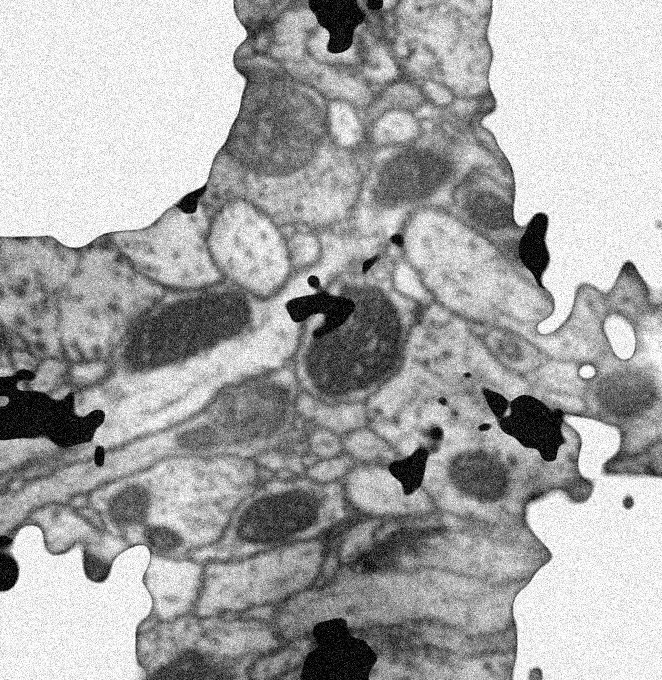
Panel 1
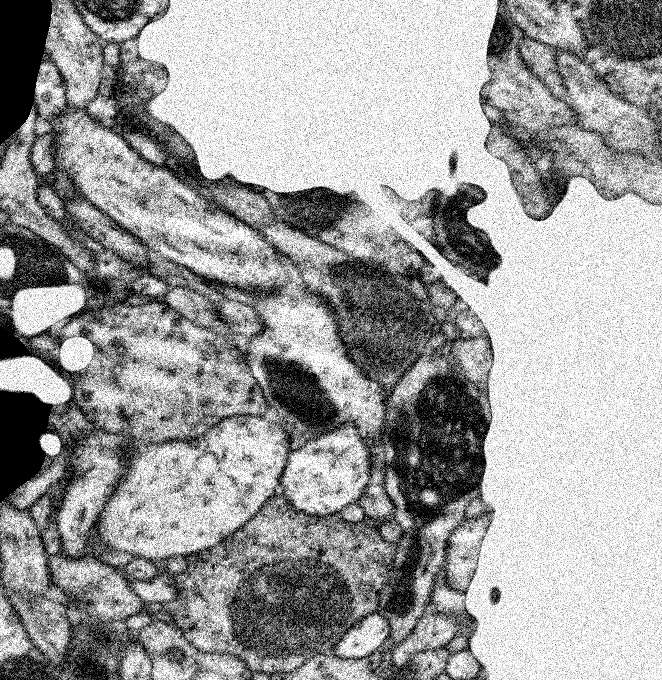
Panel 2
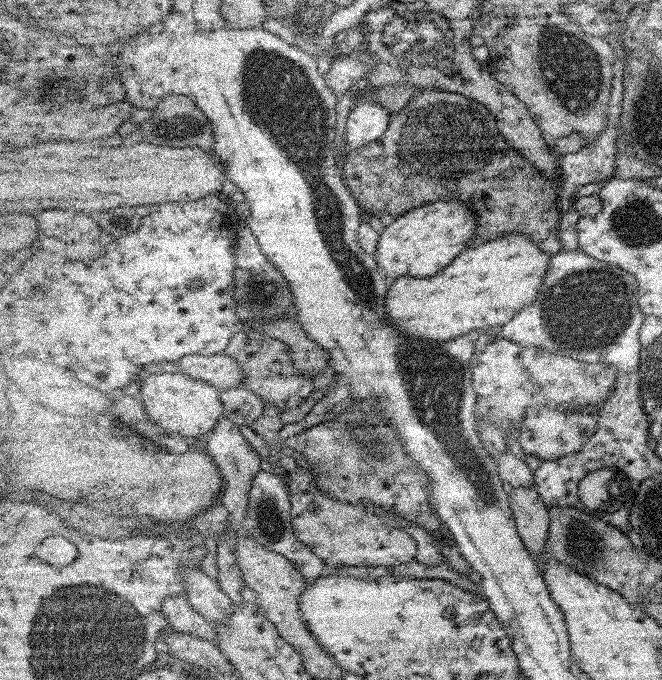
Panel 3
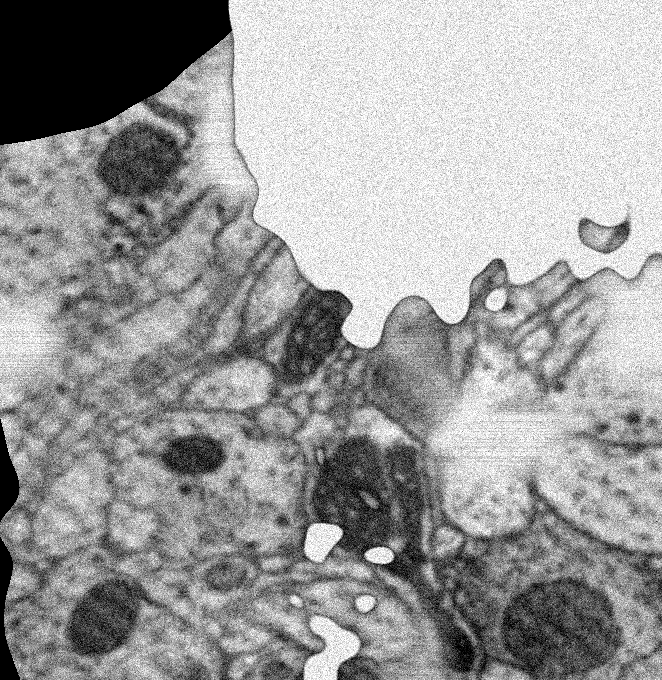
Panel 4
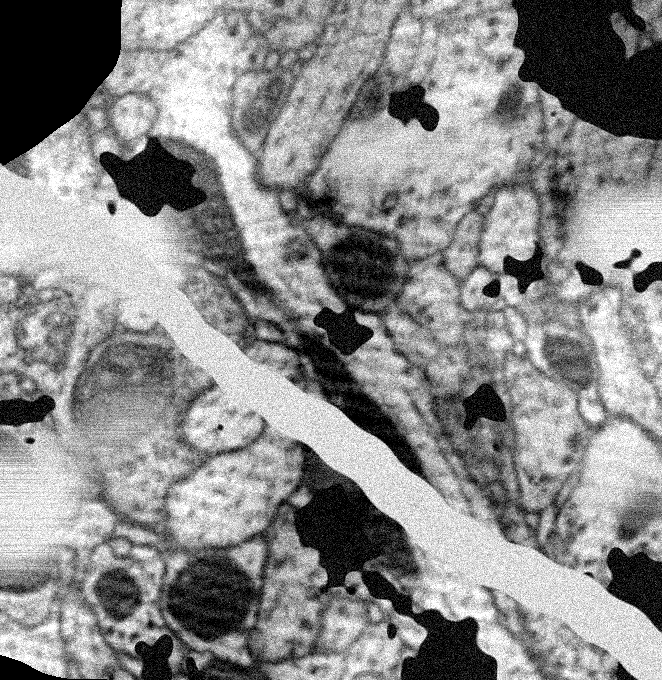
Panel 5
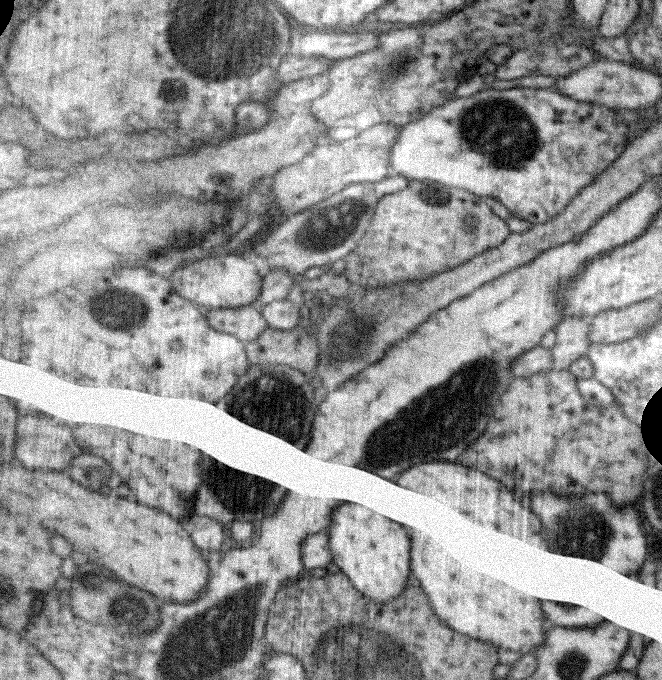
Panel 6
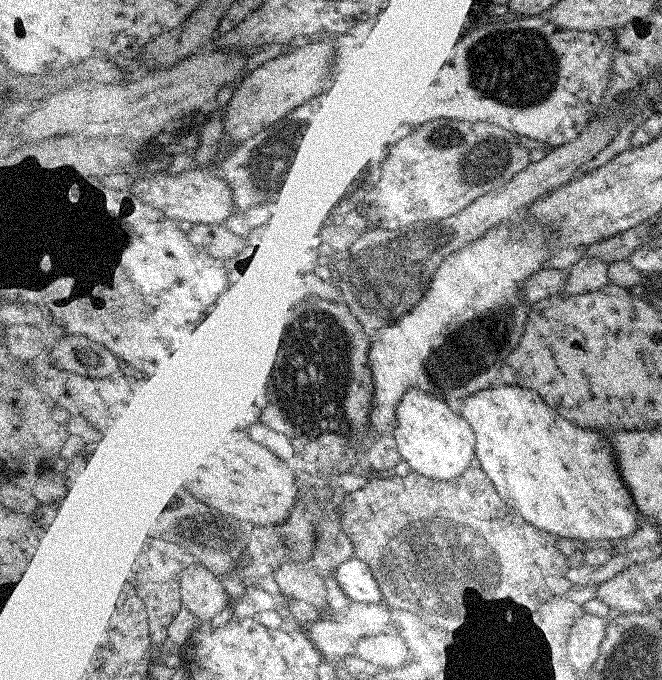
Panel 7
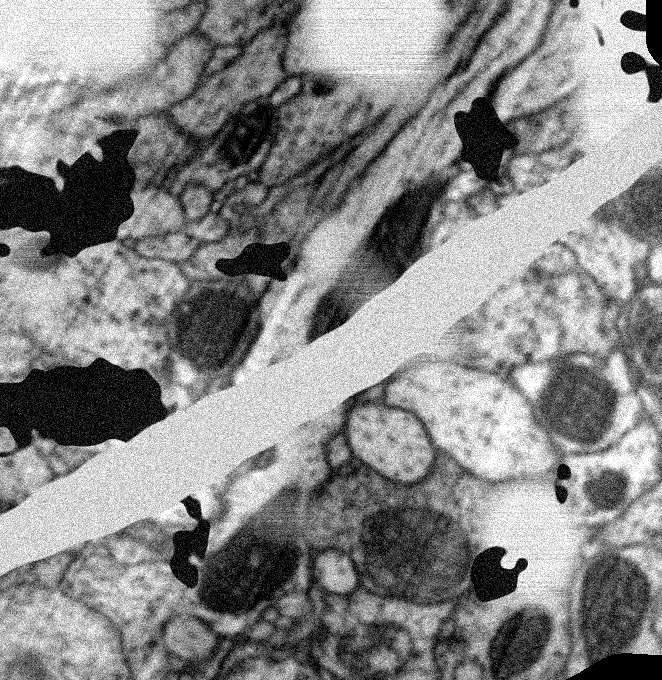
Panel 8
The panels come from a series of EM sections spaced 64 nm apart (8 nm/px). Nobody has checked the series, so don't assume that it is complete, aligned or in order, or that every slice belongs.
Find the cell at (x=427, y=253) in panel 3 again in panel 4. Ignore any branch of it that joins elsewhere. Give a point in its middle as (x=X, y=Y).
(x=480, y=495)

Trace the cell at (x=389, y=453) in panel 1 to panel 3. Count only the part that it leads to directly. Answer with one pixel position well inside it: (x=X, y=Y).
(x=225, y=373)

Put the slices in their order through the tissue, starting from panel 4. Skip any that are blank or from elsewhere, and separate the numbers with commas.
4, 2, 7, 1, 6, 8, 5, 3

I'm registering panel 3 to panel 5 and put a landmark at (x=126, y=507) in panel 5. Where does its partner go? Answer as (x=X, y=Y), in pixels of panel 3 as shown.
(x=549, y=192)

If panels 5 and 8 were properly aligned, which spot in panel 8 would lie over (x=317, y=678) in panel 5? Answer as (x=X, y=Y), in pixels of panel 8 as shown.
(x=609, y=266)

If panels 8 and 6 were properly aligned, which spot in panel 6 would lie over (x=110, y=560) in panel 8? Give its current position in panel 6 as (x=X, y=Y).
(x=75, y=614)

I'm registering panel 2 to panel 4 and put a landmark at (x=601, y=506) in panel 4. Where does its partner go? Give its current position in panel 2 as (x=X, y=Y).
(x=227, y=495)

